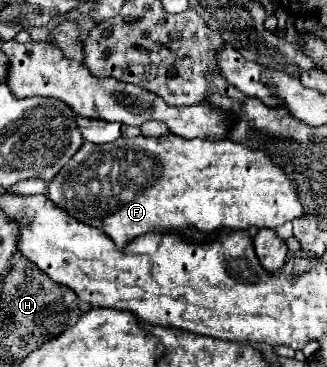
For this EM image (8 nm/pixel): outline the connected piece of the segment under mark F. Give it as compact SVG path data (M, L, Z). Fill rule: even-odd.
M172 134L162 138L118 138L110 144L84 142L48 184L48 198L76 220L102 228L118 248L148 232L196 228L198 232L210 234L220 228L276 228L302 216L304 210L296 194L296 184L262 150L250 150L242 144L232 144L232 140L184 140Z

